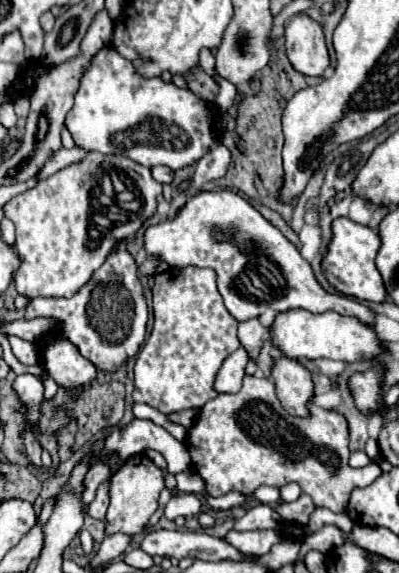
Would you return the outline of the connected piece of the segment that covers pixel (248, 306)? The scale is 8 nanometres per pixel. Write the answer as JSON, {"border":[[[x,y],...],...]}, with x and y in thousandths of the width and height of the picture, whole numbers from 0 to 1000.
{"border":[[[574,332],[499,335],[469,349],[439,384],[373,394],[363,405],[363,436],[378,447],[404,447],[434,468],[534,468],[564,538],[599,562],[649,555],[669,541],[719,545],[729,538],[764,538],[799,548],[835,541],[855,551],[900,555],[920,569],[940,569],[930,538],[860,513],[820,513],[749,436],[614,346]]]}

